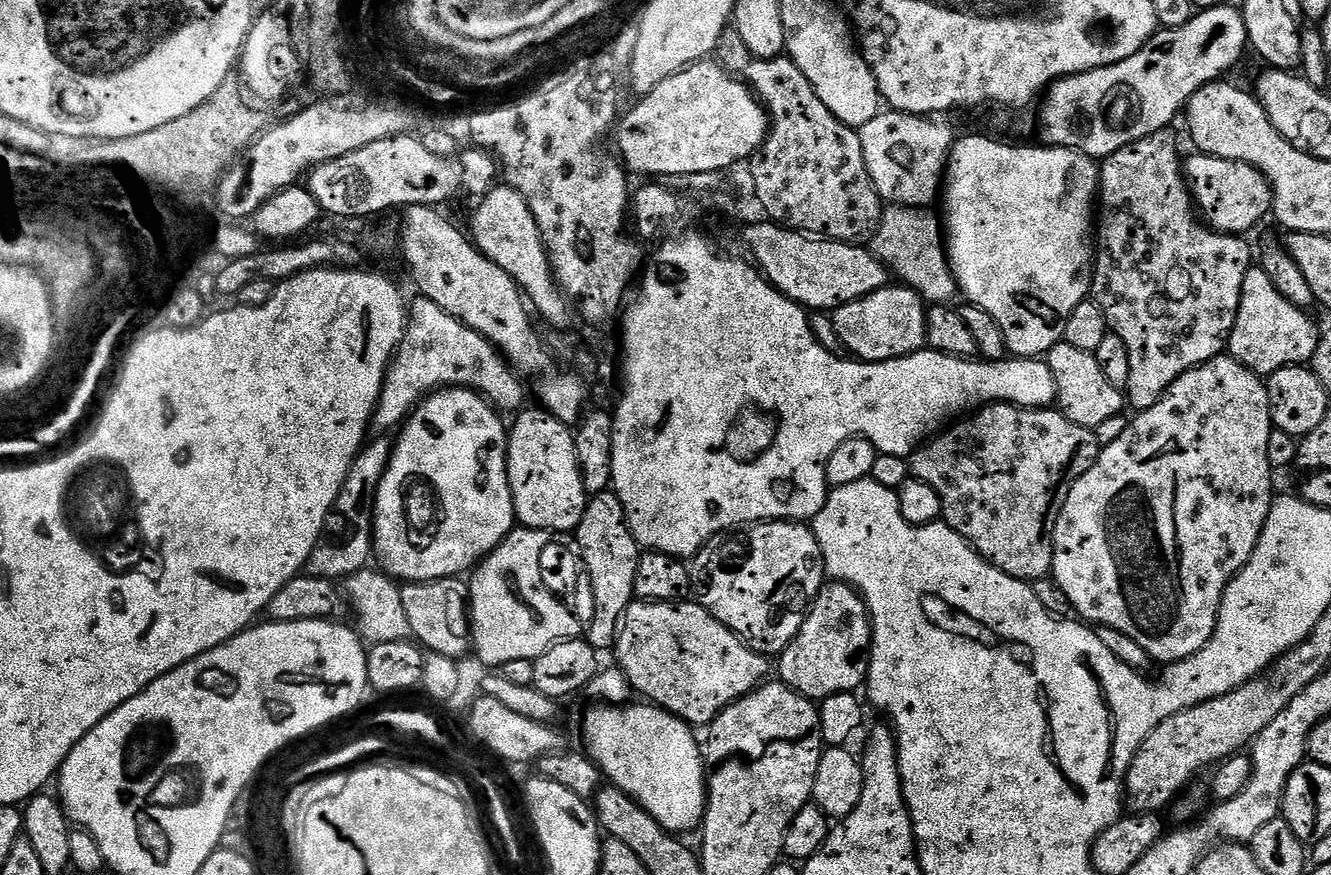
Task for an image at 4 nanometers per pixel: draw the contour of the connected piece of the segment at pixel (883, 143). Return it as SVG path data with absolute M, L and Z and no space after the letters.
M881 111L880 115L863 124L859 131L862 150L866 154L866 170L874 182L881 200L902 208L928 208L937 203L946 176L948 156L952 152L954 135L944 124L935 124L935 119L911 116L908 112Z

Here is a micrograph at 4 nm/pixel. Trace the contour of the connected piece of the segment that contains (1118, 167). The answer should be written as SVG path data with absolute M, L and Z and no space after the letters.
M1165 130L1154 134L1153 136L1147 136L1142 138L1138 142L1134 142L1130 146L1126 146L1122 150L1118 150L1112 156L1103 157L1102 163L1099 165L1100 170L1100 190L1098 193L1098 227L1094 232L1094 267L1092 269L1092 287L1090 289L1091 299L1095 300L1097 306L1102 310L1102 314L1106 318L1111 335L1122 338L1122 342L1126 342L1126 354L1130 354L1130 382L1126 389L1126 400L1129 405L1133 404L1133 409L1136 412L1145 412L1150 406L1154 406L1160 401L1160 397L1163 396L1166 389L1175 382L1178 378L1182 378L1182 374L1186 374L1190 369L1197 368L1199 364L1205 364L1210 362L1214 357L1221 355L1228 347L1228 339L1230 334L1234 330L1236 325L1236 319L1240 313L1240 303L1242 302L1242 286L1246 282L1246 274L1252 267L1254 267L1254 248L1247 244L1245 237L1240 234L1229 234L1227 232L1218 232L1215 228L1209 226L1198 215L1198 209L1192 198L1192 190L1188 187L1188 181L1186 179L1186 168L1182 163L1182 156L1180 160L1180 152L1176 149L1176 140L1172 137L1171 131Z

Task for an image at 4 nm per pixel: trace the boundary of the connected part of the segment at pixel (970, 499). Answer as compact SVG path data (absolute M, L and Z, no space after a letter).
M1019 403L990 404L961 419L952 426L957 428L941 431L912 453L910 472L915 479L938 490L944 511L943 523L949 524L972 545L982 559L1015 580L1035 582L1051 573L1058 514L1062 514L1062 506L1066 506L1074 482L1094 466L1101 446L1093 429L1070 422L1070 418L1059 410L1020 407Z

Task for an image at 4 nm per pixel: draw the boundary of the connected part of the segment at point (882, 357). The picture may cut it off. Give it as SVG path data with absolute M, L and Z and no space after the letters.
M889 286L858 298L831 313L832 325L843 347L855 359L880 366L903 356L913 356L928 343L928 308L919 292L907 286Z

